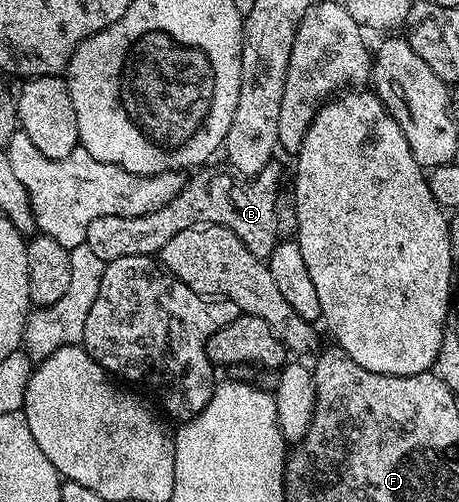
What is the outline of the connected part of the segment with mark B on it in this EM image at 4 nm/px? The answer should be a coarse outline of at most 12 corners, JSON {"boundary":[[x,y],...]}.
{"boundary":[[278,165],[247,183],[201,168],[150,215],[94,219],[105,263],[152,257],[178,231],[234,231],[255,257],[278,243]]}

